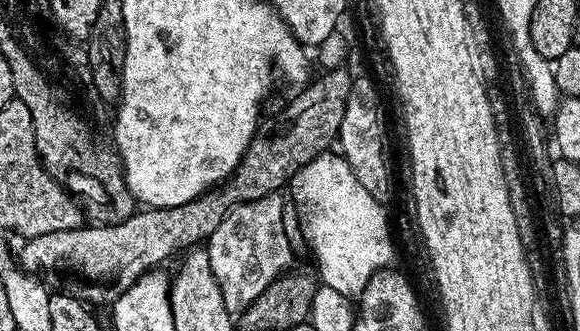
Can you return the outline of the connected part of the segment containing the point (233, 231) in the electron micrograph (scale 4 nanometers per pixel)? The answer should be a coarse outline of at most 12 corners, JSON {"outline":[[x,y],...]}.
{"outline":[[276,193],[237,205],[206,241],[230,314],[290,267]]}

